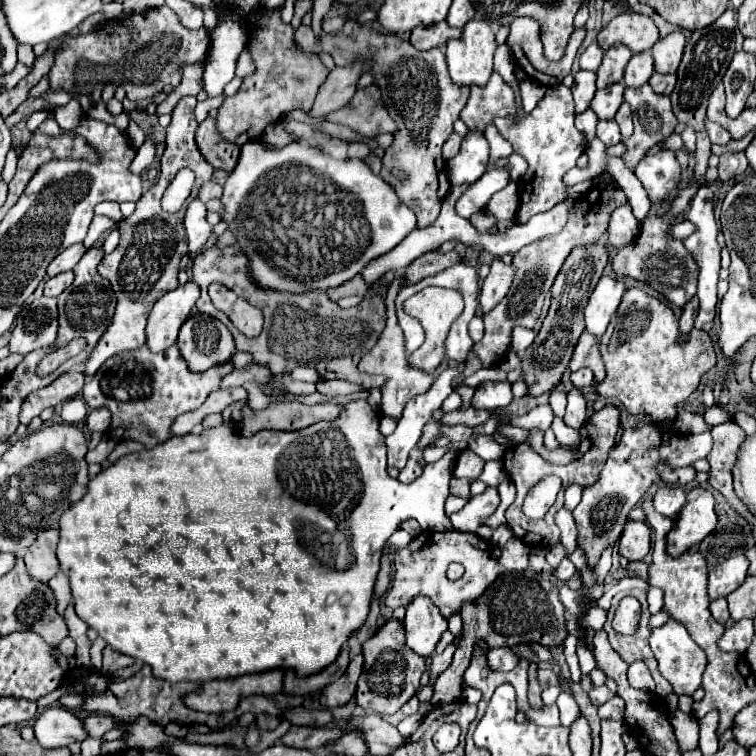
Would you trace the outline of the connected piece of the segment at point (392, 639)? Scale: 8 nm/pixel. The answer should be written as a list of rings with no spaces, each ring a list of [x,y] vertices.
[[[389,619],[385,625],[381,625],[375,631],[371,639],[363,643],[365,663],[363,663],[363,673],[359,677],[357,693],[355,693],[355,701],[361,707],[391,715],[399,711],[417,693],[419,679],[427,671],[427,659],[415,653],[411,653],[413,657],[407,659],[403,657],[403,651],[407,651],[407,647],[405,647],[403,623],[399,619]]]

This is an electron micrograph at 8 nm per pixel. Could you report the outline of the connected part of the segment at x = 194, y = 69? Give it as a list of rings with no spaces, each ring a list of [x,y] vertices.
[[[201,63],[183,68],[180,85],[173,89],[166,100],[157,107],[156,114],[170,114],[179,99],[185,96],[196,96],[202,89],[200,82],[203,76],[203,68],[204,66]]]

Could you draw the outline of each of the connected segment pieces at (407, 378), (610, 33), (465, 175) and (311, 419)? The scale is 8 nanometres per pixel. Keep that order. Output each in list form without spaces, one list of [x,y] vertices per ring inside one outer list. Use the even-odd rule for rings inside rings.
[[[397,275],[393,279],[393,283],[389,285],[389,291],[387,291],[387,297],[385,297],[385,303],[387,303],[387,327],[385,327],[379,343],[359,361],[359,367],[357,367],[361,373],[385,375],[387,377],[387,383],[381,389],[381,393],[383,393],[383,407],[381,407],[381,411],[385,415],[391,415],[391,417],[401,417],[403,407],[407,405],[407,401],[413,399],[415,395],[427,391],[431,387],[431,383],[433,383],[433,375],[431,373],[419,371],[419,369],[409,365],[409,355],[407,355],[407,349],[403,347],[403,331],[401,331],[401,327],[397,323],[397,315],[395,315],[395,297],[399,295],[399,291],[403,287],[405,287],[403,275]]]
[[[621,13],[609,21],[605,29],[597,35],[597,41],[603,49],[609,49],[615,43],[627,45],[633,53],[641,53],[653,47],[659,39],[659,31],[651,17],[641,13]]]
[[[467,133],[461,151],[447,161],[447,175],[453,187],[471,185],[475,175],[483,175],[489,163],[489,143],[481,133]]]
[[[281,403],[269,407],[261,413],[251,413],[249,407],[243,409],[243,421],[237,425],[237,431],[245,437],[255,435],[261,429],[283,429],[295,431],[309,427],[317,421],[335,421],[341,415],[339,405],[303,405],[303,403]]]

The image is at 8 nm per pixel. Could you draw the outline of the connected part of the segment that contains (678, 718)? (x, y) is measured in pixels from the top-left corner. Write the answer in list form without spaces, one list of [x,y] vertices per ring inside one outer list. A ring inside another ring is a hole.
[[[675,711],[671,713],[671,725],[675,729],[675,737],[679,741],[681,751],[695,749],[699,743],[699,725],[691,713]]]

